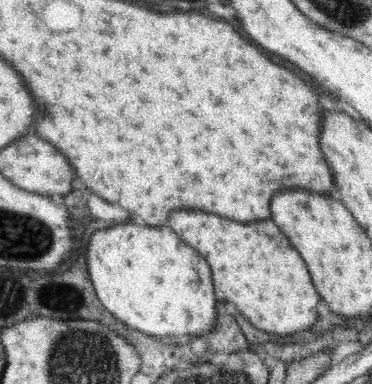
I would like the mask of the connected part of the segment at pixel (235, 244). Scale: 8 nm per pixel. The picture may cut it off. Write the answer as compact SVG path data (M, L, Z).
M173 211L167 225L207 260L218 298L233 302L257 329L277 336L313 329L319 292L305 260L272 218L241 223L204 211Z

